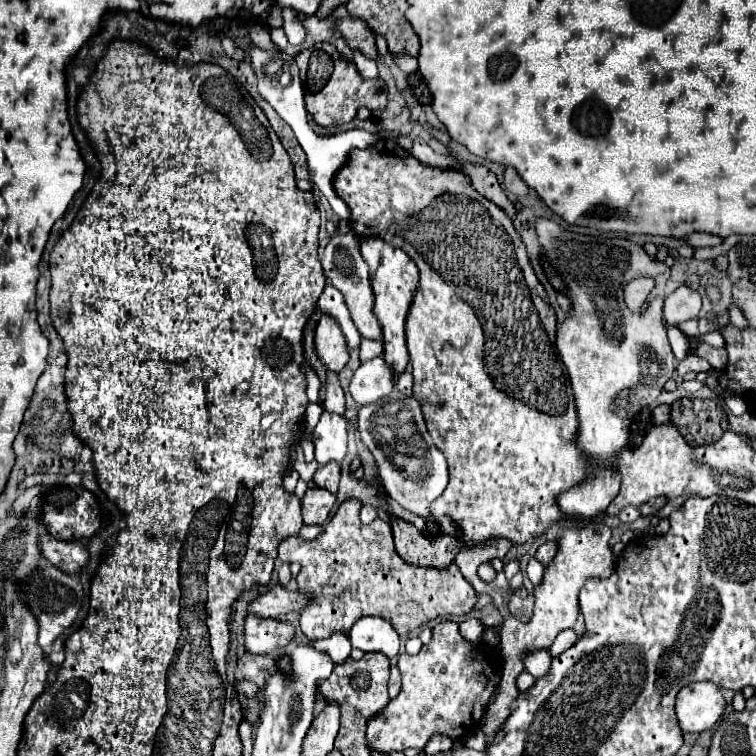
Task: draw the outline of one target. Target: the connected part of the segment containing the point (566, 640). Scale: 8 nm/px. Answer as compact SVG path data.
M563 630L563 632L559 632L559 636L555 638L555 642L553 642L553 646L551 646L551 656L557 656L559 652L563 652L563 650L567 650L571 644L575 644L575 632L573 630Z

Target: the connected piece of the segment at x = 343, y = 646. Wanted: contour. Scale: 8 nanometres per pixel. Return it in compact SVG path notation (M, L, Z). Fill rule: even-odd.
M333 634L327 640L315 640L315 642L311 642L311 646L315 650L319 650L319 652L329 654L331 660L333 660L333 664L345 662L349 658L349 652L351 652L349 638L343 636L343 634Z

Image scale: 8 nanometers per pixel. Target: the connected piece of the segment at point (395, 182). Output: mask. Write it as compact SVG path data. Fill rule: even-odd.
M381 140L373 148L367 150L353 150L349 162L339 170L335 176L335 190L339 198L349 206L351 210L351 230L359 240L365 240L369 236L377 236L383 242L401 248L411 256L411 260L419 268L419 286L415 290L415 298L411 302L411 310L407 312L405 322L405 336L407 336L407 348L409 348L409 362L411 362L411 374L415 378L415 396L421 402L423 416L427 422L427 430L433 438L433 444L443 452L449 464L449 484L445 492L431 504L431 514L441 518L449 516L459 524L459 540L467 546L481 544L495 536L505 536L513 540L515 544L523 544L525 540L541 534L549 524L557 522L559 508L555 504L557 494L563 490L569 490L571 486L579 484L587 476L587 462L581 456L581 452L575 448L575 430L577 430L577 418L575 418L575 402L573 392L569 384L567 370L559 358L559 352L555 348L555 334L557 334L557 318L553 308L547 304L545 288L537 280L529 254L525 250L525 244L515 230L511 218L491 200L479 196L471 188L469 176L457 170L439 170L431 166L423 166L417 158L413 158L407 150L403 150L397 142Z

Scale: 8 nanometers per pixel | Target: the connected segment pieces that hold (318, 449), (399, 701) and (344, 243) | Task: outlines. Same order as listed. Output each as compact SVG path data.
M323 412L313 430L315 460L319 466L335 460L341 462L347 452L347 420L343 416Z
M439 622L433 628L433 638L429 644L421 648L419 654L399 656L399 670L403 678L403 686L397 698L393 698L371 722L367 722L367 746L371 752L401 752L405 748L423 748L433 734L447 734L449 738L465 738L479 728L479 722L487 710L487 702L497 686L497 676L501 674L501 664L495 654L487 652L481 646L467 642L459 634L459 626L455 622Z
M351 232L333 236L329 240L329 244L325 246L321 266L323 266L325 276L331 282L331 286L335 286L345 296L345 304L347 304L347 308L351 312L351 318L353 318L361 338L379 340L381 338L381 326L379 326L379 322L377 322L377 318L373 314L373 290L371 290L371 284L369 284L367 264L363 262L363 258L359 254L357 238Z

